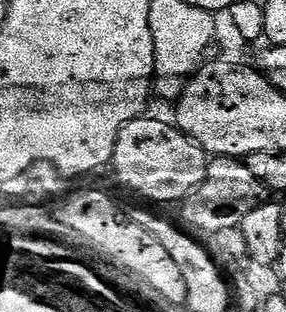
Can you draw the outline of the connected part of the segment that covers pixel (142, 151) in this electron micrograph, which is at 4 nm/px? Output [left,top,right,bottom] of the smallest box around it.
[110,119,210,205]

